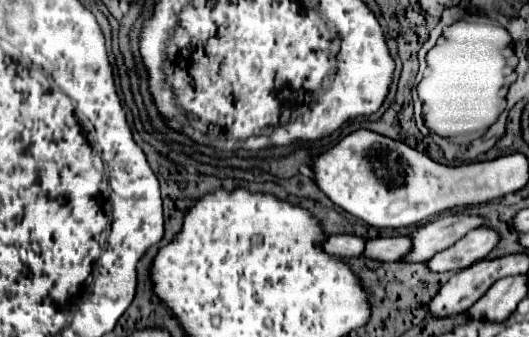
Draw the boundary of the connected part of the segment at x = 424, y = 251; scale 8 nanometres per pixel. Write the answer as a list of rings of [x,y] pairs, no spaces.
[[[456,212],[450,216],[438,218],[410,234],[414,246],[412,246],[412,252],[404,260],[406,262],[426,262],[430,260],[430,256],[450,248],[450,244],[456,244],[456,240],[460,240],[462,236],[466,236],[466,232],[478,226],[486,226],[484,216]]]

